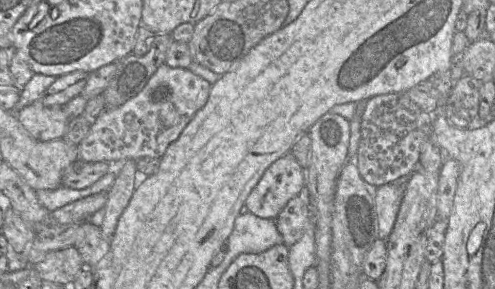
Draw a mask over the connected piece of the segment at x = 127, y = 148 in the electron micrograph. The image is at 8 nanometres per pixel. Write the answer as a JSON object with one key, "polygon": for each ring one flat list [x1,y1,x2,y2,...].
{"polygon":[[162,64,151,76,146,86,123,105,107,109,95,118,91,130,78,144,79,160,84,162,106,162,118,165,125,159,161,158,168,146,174,142,194,115,206,104,211,84,186,68]]}

